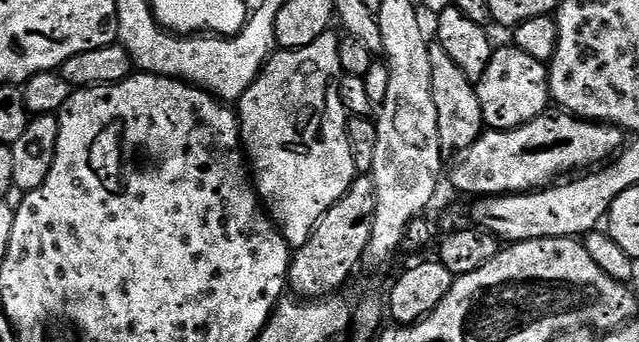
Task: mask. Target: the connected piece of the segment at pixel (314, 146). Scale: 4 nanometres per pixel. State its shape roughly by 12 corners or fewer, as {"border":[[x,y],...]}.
{"border":[[340,39],[277,50],[240,142],[292,249],[358,178]]}

